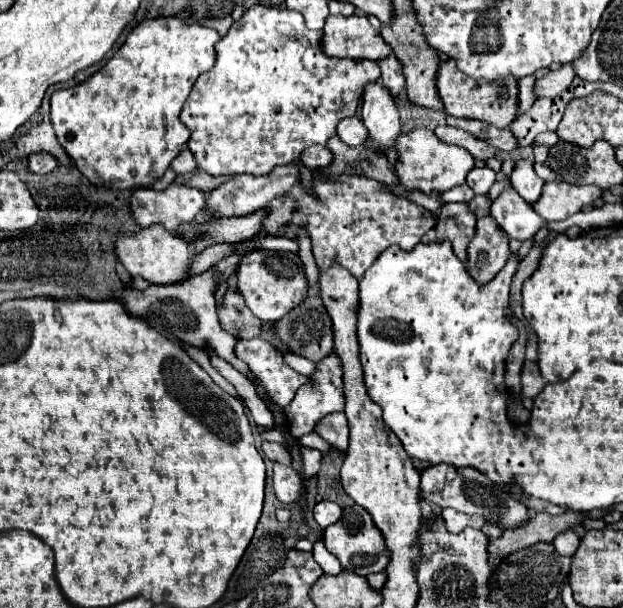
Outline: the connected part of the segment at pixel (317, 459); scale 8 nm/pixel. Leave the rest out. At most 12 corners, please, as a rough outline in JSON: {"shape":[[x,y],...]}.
{"shape":[[301,448],[303,472],[307,478],[319,472],[322,453]]}

